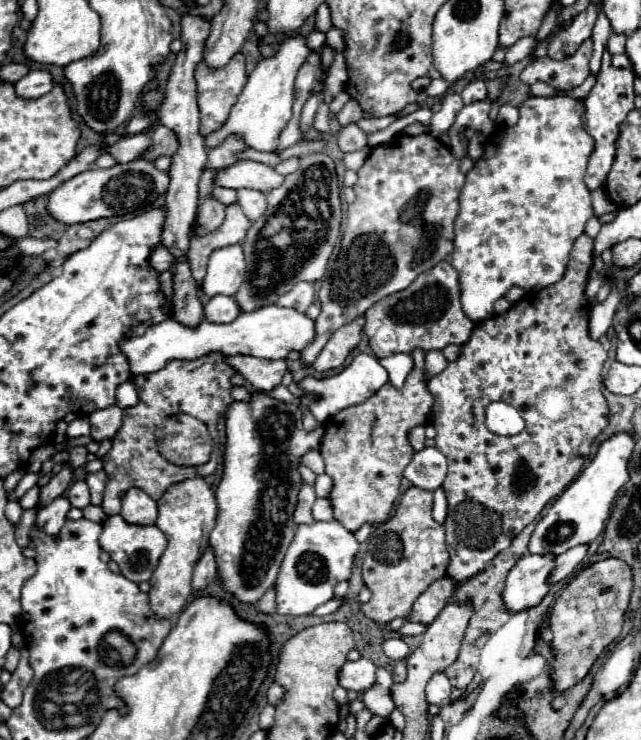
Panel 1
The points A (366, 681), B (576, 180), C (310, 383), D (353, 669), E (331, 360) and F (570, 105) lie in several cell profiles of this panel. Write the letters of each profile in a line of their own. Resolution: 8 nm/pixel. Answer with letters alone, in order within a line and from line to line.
A D
B F
C
E

